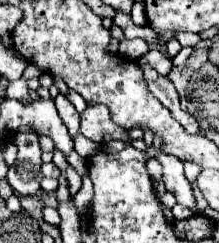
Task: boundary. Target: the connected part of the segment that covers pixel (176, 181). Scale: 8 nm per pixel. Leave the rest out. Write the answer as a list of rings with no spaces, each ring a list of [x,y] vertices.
[[[165,153],[157,155],[157,159],[163,165],[163,183],[165,183],[167,191],[171,191],[175,195],[177,203],[189,207],[195,215],[203,215],[203,211],[197,211],[197,207],[195,207],[195,197],[193,197],[191,183],[183,175],[183,163],[177,157],[165,155]]]

